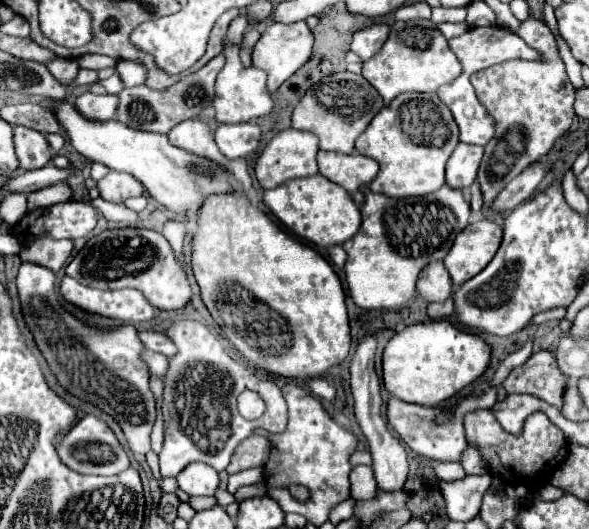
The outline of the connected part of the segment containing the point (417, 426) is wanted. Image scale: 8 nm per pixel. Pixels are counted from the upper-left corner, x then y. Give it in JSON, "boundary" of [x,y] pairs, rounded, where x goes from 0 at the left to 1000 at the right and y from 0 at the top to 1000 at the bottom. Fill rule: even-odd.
{"boundary":[[[830,733],[820,749],[813,752],[789,752],[776,775],[766,798],[759,802],[739,802],[739,786],[749,783],[745,771],[732,771],[732,767],[711,767],[711,764],[691,764],[681,760],[677,752],[660,752],[657,760],[657,798],[664,802],[664,809],[677,820],[677,828],[708,858],[722,862],[722,866],[735,866],[745,873],[779,873],[783,854],[789,851],[789,817],[786,817],[786,786],[789,779],[800,779],[803,771],[837,771],[844,756],[844,737]]]}

